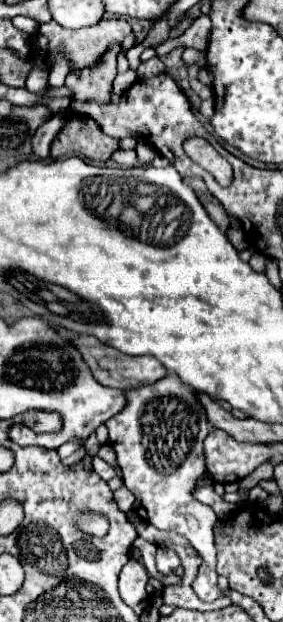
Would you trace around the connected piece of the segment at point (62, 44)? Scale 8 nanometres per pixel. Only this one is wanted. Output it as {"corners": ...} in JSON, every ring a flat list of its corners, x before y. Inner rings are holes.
{"corners":[[122,18,100,20,100,24,82,28,82,30,66,30,56,22,42,24,38,34,46,38,52,52,64,52,74,66,72,68,90,68,104,56,108,44,124,42,124,38,132,32,130,24]]}

